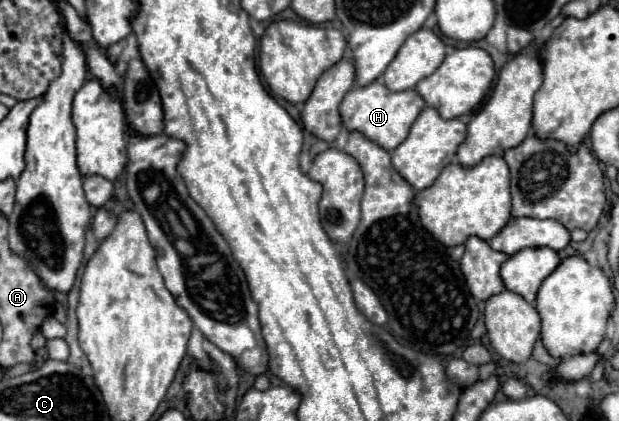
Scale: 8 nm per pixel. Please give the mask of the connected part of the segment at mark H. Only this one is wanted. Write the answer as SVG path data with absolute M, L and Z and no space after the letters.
M380 80L368 84L368 86L354 86L346 98L342 100L342 126L352 132L364 134L364 138L372 140L380 148L392 152L398 148L406 136L414 120L418 118L420 110L424 108L424 100L418 96L416 90L404 90L404 92L390 92Z

